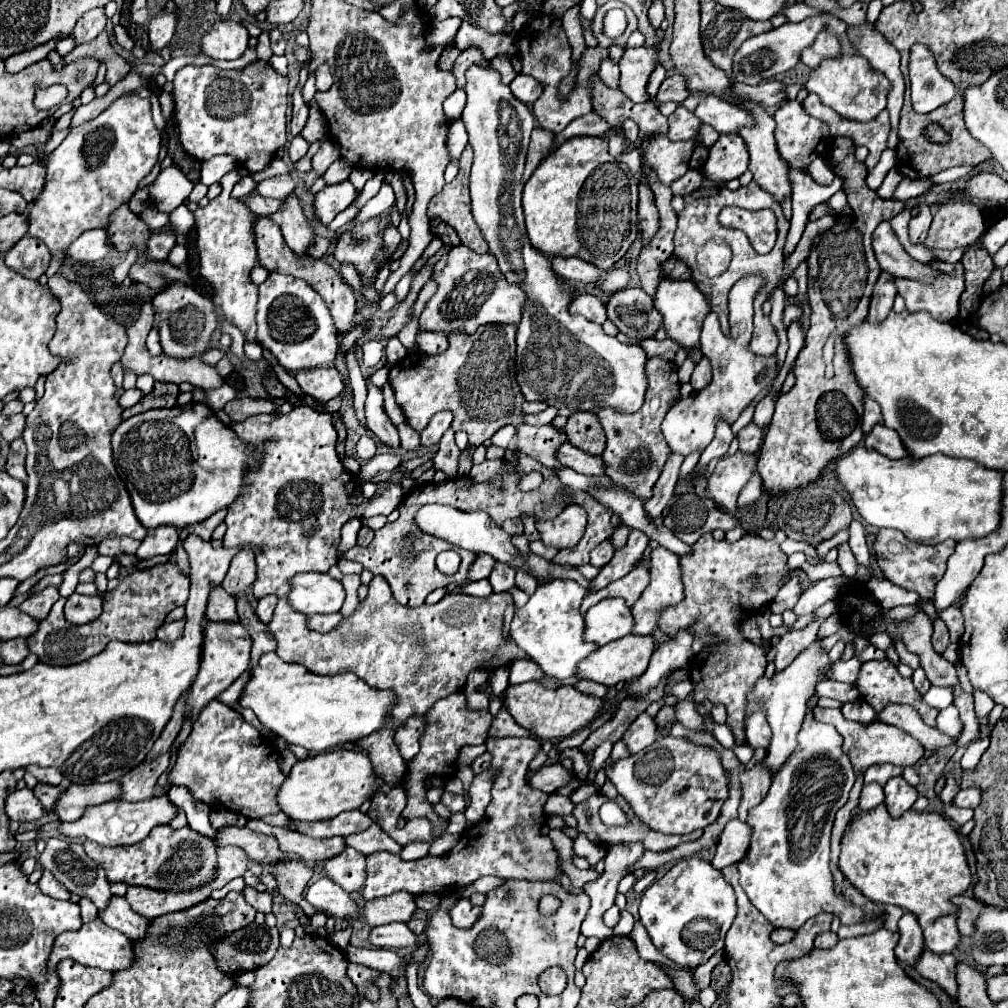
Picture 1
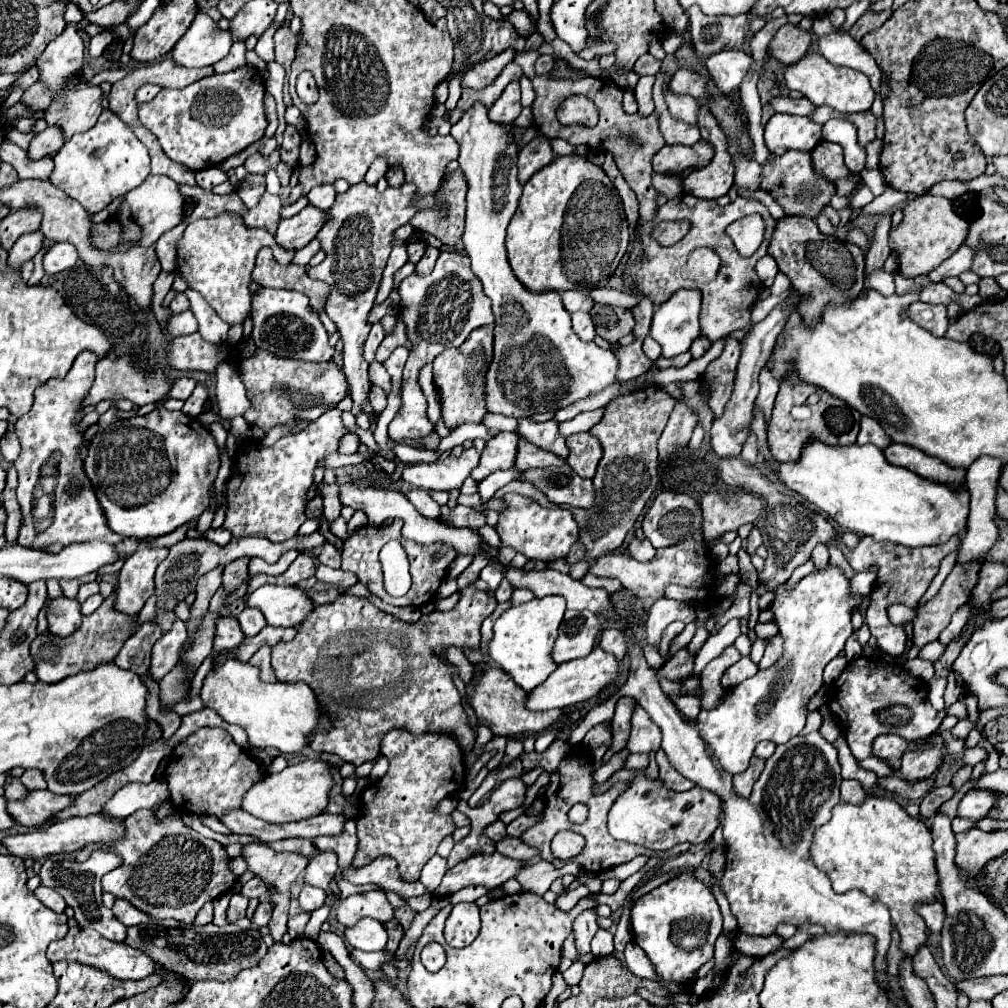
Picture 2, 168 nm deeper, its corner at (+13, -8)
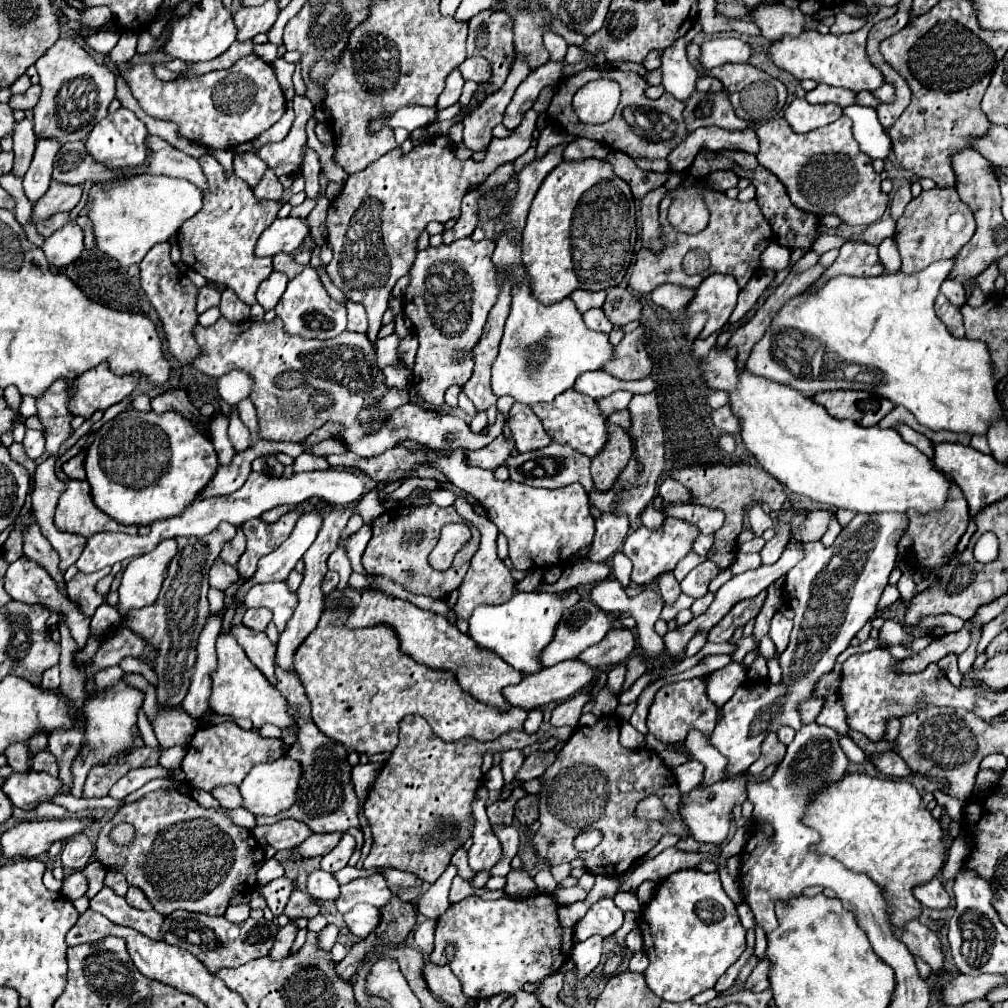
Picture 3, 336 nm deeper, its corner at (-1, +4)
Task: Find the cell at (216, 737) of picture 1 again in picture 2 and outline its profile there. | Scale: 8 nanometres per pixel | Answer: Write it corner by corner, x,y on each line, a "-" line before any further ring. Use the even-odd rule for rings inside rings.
199,728
193,732
173,750
165,774
171,804
177,812
213,814
217,818
221,818
225,810
239,808
245,790
263,778
261,766
257,766
253,756
245,748
237,746
223,728

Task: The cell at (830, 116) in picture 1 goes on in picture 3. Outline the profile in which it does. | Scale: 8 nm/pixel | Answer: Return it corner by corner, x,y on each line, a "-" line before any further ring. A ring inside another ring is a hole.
863,90
863,92
857,92
857,98
855,98
855,102
859,104
859,106
871,106
871,108
877,108
879,104
881,104
881,100
879,98
875,98
871,92
867,92
867,90

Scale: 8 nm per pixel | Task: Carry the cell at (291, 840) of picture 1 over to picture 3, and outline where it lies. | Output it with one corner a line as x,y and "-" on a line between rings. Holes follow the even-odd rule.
281,820
273,826
255,826
251,834
257,840
265,838
269,846
281,850
281,848
295,848
297,844
301,844
305,838
311,836
311,828
299,820

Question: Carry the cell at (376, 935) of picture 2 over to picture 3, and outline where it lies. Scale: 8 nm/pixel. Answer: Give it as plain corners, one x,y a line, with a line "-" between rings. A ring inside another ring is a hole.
367,904
355,906
351,912
345,914
345,924
355,936
367,938
379,924
379,908

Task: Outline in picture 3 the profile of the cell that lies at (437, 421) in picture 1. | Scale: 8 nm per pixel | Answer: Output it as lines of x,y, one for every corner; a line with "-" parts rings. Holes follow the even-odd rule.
461,238
455,240
453,244
437,246
431,248
427,246
425,250
417,252
417,260
411,266
411,282
407,286
407,292
403,296
403,310
411,318
417,338
419,338
419,350
413,366
413,390
415,396
431,408
443,406
443,394
449,386
459,384
463,386
473,372
473,364
453,364
451,354
455,350
471,350
485,326
487,314
493,308
493,302
499,296
499,274
491,266
491,252
493,252
493,240
481,240
473,242
471,238

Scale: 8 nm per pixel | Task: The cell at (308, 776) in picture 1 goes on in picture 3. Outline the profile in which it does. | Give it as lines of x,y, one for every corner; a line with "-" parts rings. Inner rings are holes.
287,756
275,762
253,766
251,772
245,776
245,780
239,784
239,792
243,794
243,808
247,808
253,814
265,814
265,816
275,816
283,810
289,810
295,804
301,774
303,774
303,768
299,766
299,762

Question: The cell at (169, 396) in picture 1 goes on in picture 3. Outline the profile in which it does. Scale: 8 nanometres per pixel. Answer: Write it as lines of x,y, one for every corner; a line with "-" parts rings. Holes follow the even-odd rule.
81,450
79,454
75,454
71,460
67,460
61,468
69,478
77,478
83,480
85,478
85,470
83,470
83,458
85,458
85,450

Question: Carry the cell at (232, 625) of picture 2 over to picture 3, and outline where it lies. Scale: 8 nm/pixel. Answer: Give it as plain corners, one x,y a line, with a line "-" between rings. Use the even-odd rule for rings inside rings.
235,624
231,628
231,634
243,646
247,658
267,676
267,680
271,684
275,684
275,670
273,670
273,664
275,664
275,644
265,636
265,632
249,630
247,626

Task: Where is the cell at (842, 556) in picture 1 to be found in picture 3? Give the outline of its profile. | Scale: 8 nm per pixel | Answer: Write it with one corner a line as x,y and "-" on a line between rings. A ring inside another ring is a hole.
813,510
809,512
805,524
799,528
797,532
797,538
803,540
803,542
815,542
815,540
821,540
821,536
827,532
829,528
829,522
831,518
835,518
833,512
827,512
827,510

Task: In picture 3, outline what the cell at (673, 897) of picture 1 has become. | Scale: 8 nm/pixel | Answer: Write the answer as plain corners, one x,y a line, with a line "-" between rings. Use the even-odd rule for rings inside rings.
691,868
667,876
659,884
653,900
643,908
639,916
639,928
643,934
643,950
649,958
649,968
643,976
647,980
647,986
667,1002
685,1002
691,1000
695,994
713,988
717,978
745,950
745,928
739,922
733,900
725,894
721,886
719,872
705,874
697,868

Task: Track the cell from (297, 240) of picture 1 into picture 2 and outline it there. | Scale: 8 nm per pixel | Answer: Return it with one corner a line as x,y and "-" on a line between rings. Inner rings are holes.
265,192
255,208
245,210
243,220
249,228
267,228
271,234
275,234
279,226
279,210
281,210
279,196

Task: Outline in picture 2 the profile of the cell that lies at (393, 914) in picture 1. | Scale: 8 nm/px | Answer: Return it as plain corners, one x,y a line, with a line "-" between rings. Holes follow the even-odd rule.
373,890
373,892
353,894
343,898
337,906
337,920
343,926
353,926
365,916
375,918
379,922
387,922
389,918
393,918
393,906
389,904
383,892

